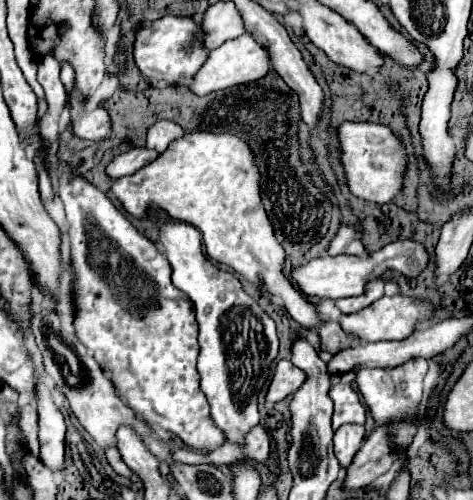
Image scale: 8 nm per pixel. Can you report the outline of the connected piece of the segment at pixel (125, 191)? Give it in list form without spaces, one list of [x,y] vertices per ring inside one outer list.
[[[185,134],[175,140],[163,156],[141,168],[137,174],[115,180],[111,192],[133,218],[143,220],[149,212],[161,210],[171,220],[195,226],[201,232],[207,256],[231,266],[245,280],[257,282],[259,276],[263,276],[263,286],[267,286],[273,296],[281,298],[293,320],[319,334],[323,350],[335,354],[355,344],[353,336],[345,334],[339,322],[331,320],[321,324],[315,306],[281,274],[285,250],[277,242],[273,226],[265,214],[259,194],[259,170],[245,140],[231,134]]]

